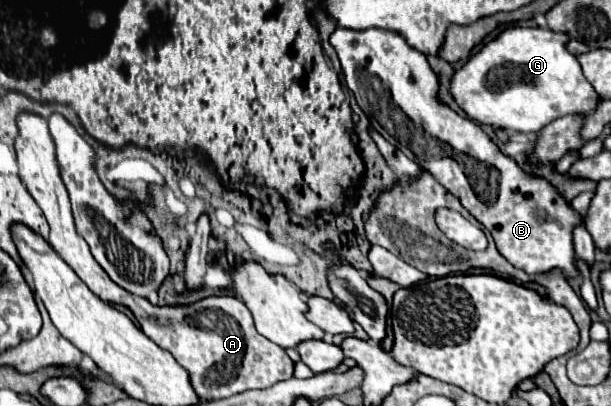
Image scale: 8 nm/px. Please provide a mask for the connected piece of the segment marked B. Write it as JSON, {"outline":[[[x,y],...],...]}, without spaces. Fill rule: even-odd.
{"outline":[[[336,28],[330,36],[330,44],[338,52],[346,86],[354,92],[356,102],[368,116],[372,128],[378,130],[390,144],[398,146],[420,168],[428,170],[448,192],[460,198],[462,206],[492,232],[498,252],[508,262],[526,270],[528,274],[546,272],[552,268],[560,268],[566,278],[576,274],[572,264],[572,230],[580,222],[578,214],[546,180],[524,174],[512,158],[504,156],[476,122],[462,118],[452,108],[436,100],[438,76],[432,72],[422,52],[408,48],[408,44],[404,44],[404,36],[396,36],[396,32],[384,32],[382,28],[368,28],[360,32]]]}

